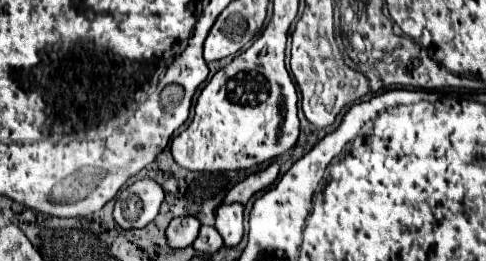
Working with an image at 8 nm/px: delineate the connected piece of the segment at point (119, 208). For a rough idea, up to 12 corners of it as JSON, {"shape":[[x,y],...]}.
{"shape":[[135,181],[115,199],[113,219],[121,229],[153,221],[163,187]]}

